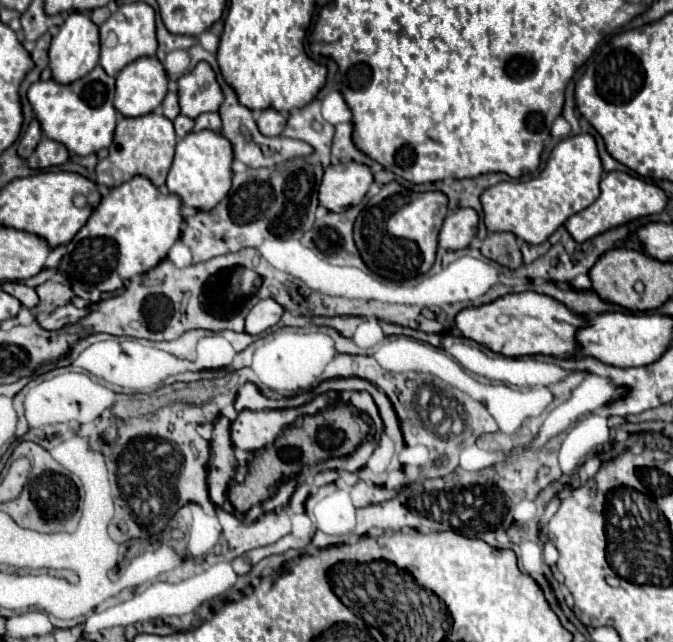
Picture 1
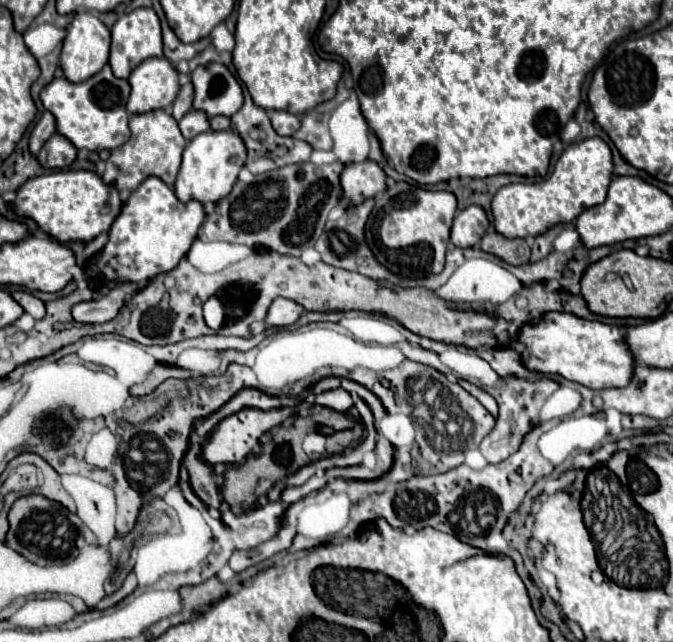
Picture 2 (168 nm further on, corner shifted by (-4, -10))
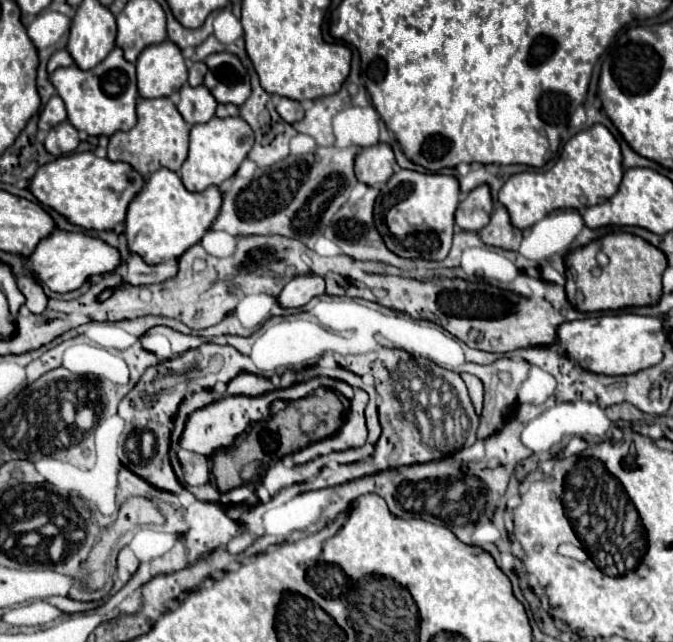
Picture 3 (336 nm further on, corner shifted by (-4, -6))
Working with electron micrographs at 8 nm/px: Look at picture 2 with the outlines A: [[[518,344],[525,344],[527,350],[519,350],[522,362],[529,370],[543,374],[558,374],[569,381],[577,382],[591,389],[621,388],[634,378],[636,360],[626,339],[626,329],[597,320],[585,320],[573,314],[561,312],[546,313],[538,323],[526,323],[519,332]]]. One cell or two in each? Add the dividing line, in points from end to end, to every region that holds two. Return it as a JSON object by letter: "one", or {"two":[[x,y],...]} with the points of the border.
{"A":"one"}

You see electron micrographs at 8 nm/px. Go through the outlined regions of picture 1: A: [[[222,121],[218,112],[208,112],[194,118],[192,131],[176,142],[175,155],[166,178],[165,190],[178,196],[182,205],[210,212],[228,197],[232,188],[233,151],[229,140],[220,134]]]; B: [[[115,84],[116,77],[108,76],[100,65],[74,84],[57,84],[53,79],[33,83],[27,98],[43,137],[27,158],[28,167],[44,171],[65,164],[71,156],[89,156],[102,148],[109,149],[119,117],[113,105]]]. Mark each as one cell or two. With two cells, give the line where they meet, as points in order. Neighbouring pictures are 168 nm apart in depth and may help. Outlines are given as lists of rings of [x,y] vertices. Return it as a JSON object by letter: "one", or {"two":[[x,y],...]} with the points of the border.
{"A":{"two":[[192,131],[210,129],[219,132]]},"B":{"two":[[43,137],[58,141],[71,155]]}}

